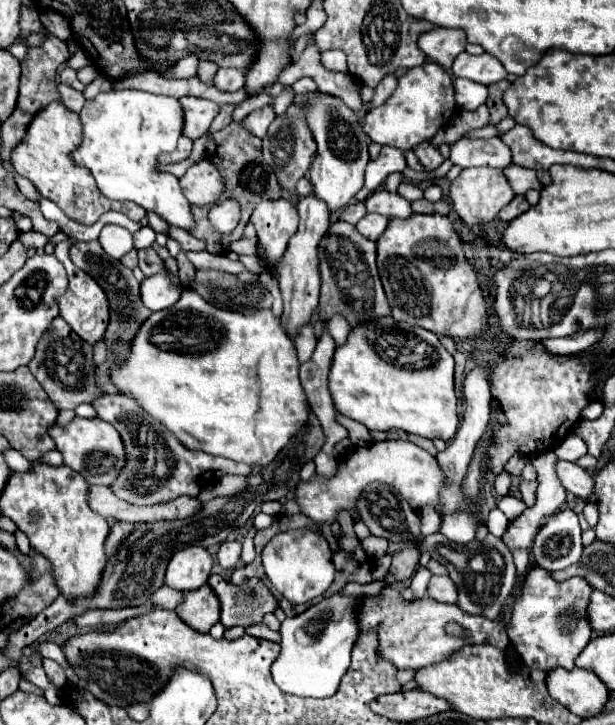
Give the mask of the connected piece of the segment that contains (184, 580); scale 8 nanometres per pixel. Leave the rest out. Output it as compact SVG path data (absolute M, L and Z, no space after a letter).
M191 545L181 551L177 551L169 565L165 583L177 591L193 591L207 583L207 577L211 573L211 555L205 547Z

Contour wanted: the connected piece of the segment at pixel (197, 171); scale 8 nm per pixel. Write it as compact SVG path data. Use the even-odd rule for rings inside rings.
M207 159L189 167L179 181L183 195L191 205L211 205L221 197L225 189L223 177Z

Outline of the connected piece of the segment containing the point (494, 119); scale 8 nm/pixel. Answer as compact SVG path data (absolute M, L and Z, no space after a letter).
M507 79L495 83L495 85L489 85L489 99L487 99L487 107L491 111L491 123L497 125L505 115L507 115L507 107L503 103L503 93L507 91L511 83Z

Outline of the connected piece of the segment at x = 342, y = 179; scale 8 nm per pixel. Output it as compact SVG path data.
M315 89L309 93L293 93L293 103L303 107L305 123L317 143L317 153L309 169L309 179L313 183L315 197L323 199L333 213L351 203L355 193L363 187L363 175L369 163L369 137L365 135L357 113L351 111L339 97L323 95L323 91Z

